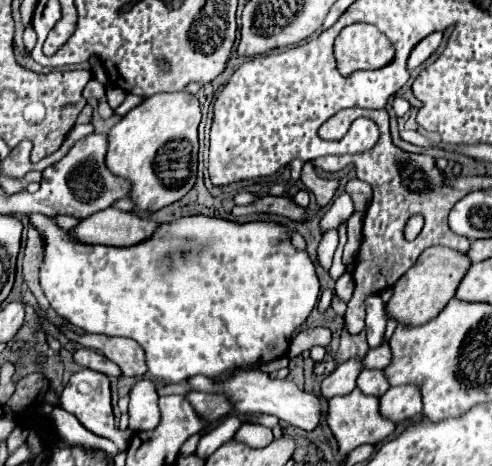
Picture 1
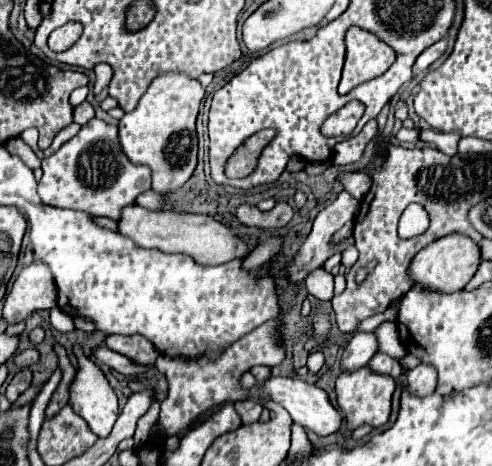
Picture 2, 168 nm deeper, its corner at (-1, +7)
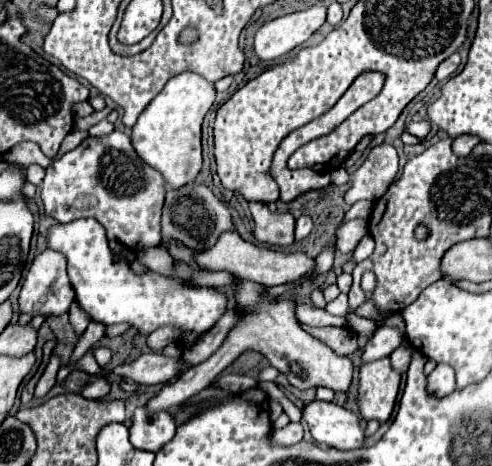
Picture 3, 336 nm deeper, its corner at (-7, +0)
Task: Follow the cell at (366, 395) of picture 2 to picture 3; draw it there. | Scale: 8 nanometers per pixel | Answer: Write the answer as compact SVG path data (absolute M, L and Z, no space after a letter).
M387 358L361 366L357 406L367 422L377 420L379 424L385 424L389 420L399 392L399 382L401 376L391 368Z

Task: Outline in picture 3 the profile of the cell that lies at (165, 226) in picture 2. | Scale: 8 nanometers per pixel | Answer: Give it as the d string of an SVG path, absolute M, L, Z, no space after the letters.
M237 230L221 232L215 246L211 246L209 250L195 252L195 264L199 264L199 268L207 272L227 270L237 278L251 280L263 286L277 286L277 284L293 282L301 278L305 272L313 270L313 258L307 258L303 252L275 252L269 248L259 248L251 242L245 242Z

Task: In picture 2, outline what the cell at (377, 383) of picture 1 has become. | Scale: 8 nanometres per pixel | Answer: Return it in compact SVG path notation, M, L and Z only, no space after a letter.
M377 353L371 361L369 361L369 367L377 373L383 373L383 375L391 375L393 379L397 379L401 375L401 365L397 359L385 355L385 353Z

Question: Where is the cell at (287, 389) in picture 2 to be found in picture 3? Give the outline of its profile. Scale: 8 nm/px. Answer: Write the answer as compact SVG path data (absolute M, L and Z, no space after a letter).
M311 400L301 410L315 442L337 450L353 450L363 446L365 436L357 414L325 400Z

